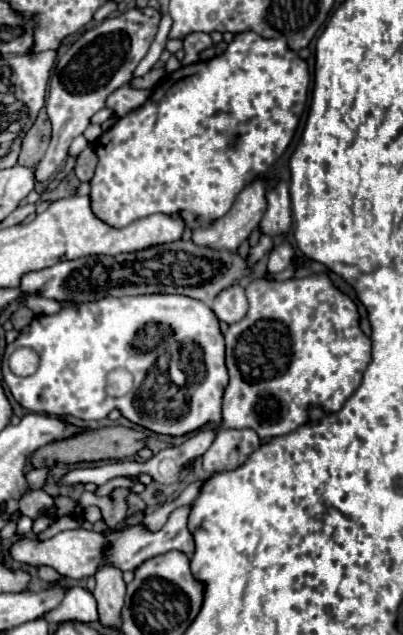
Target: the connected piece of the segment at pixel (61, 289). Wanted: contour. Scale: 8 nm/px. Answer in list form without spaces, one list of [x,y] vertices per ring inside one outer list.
[[[191,240],[153,246],[133,254],[119,256],[93,256],[71,262],[59,262],[51,268],[29,272],[21,280],[25,294],[41,294],[59,302],[93,302],[105,296],[135,296],[135,294],[183,294],[205,304],[211,304],[215,296],[231,286],[235,280],[249,274],[247,260],[233,252],[215,252],[211,248],[195,246]]]

